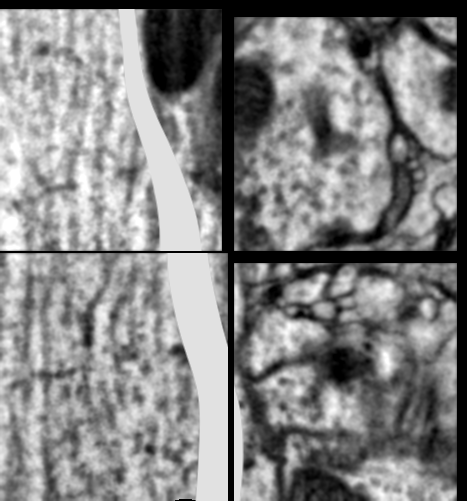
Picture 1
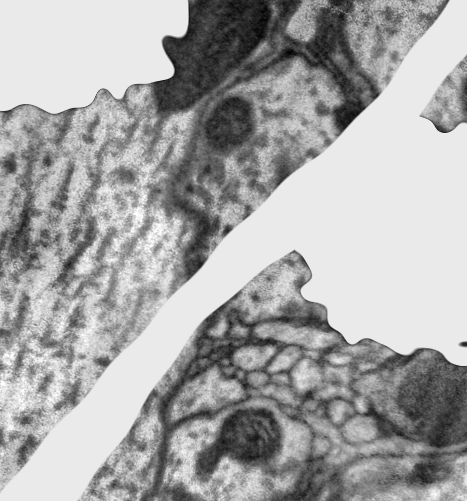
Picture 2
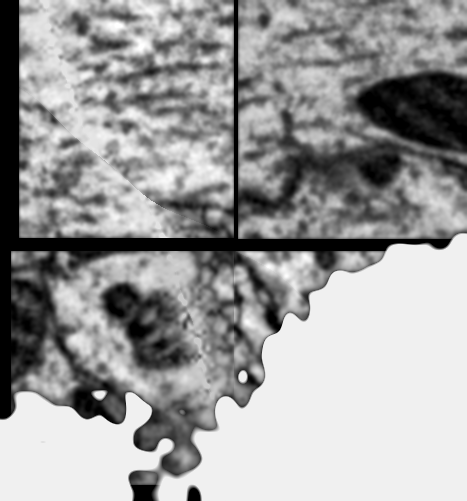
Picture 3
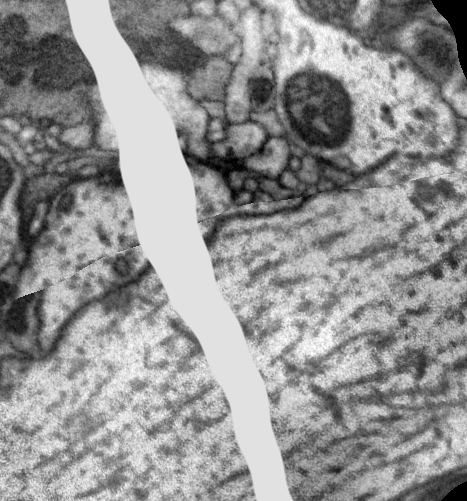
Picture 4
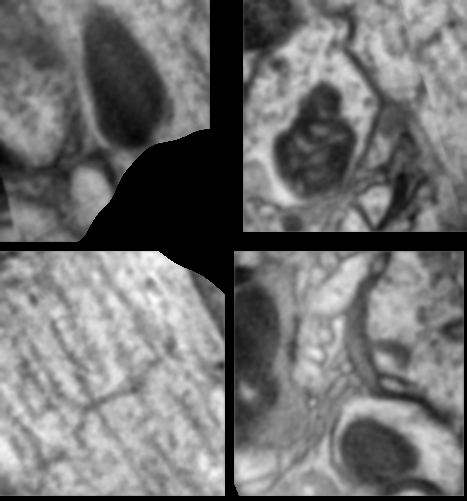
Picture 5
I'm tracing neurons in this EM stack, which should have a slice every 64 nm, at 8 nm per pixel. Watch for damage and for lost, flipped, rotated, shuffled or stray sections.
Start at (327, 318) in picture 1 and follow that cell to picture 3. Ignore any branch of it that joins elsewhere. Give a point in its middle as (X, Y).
(206, 299)

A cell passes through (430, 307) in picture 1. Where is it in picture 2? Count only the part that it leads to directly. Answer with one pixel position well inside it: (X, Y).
(337, 411)

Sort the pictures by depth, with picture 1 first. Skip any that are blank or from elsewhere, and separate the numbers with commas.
1, 2, 3, 5, 4

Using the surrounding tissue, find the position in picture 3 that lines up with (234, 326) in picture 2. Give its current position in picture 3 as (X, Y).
(223, 223)

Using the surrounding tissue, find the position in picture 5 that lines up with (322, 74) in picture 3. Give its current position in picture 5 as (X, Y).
(117, 465)

